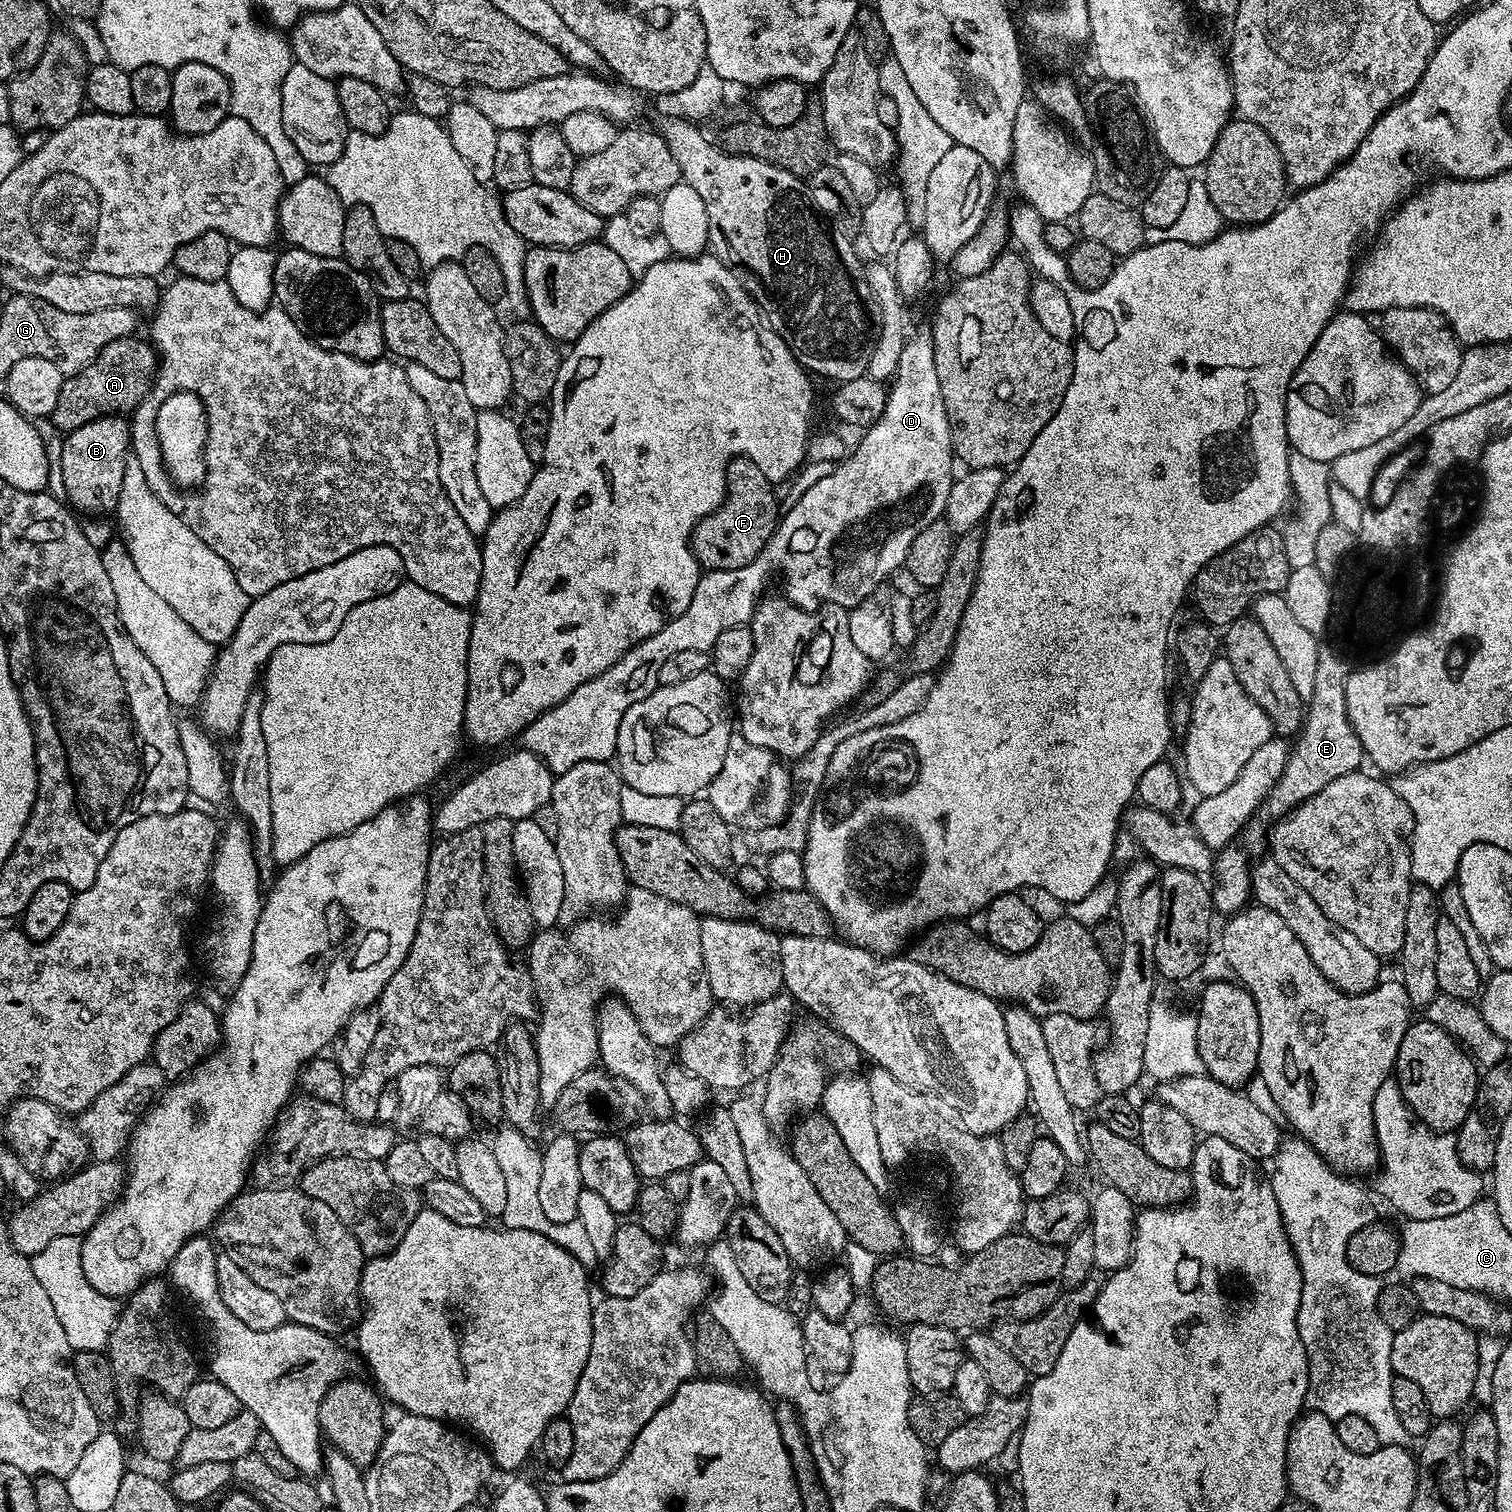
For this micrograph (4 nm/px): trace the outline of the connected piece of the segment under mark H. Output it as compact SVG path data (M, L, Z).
M679 114L666 117L658 125L658 131L666 142L666 146L670 146L670 154L674 154L674 162L678 162L681 181L692 186L698 192L699 197L702 198L706 214L709 216L709 241L724 240L725 246L760 279L752 281L749 279L746 287L752 293L752 298L756 301L764 319L768 321L768 325L792 347L792 352L796 355L796 361L809 373L815 374L817 377L819 377L818 375L825 376L828 380L836 380L835 382L856 380L858 377L865 375L870 358L874 354L877 329L875 327L868 328L868 312L864 309L864 304L869 304L869 306L875 305L876 299L866 282L866 278L862 274L852 276L851 270L844 265L843 258L836 253L836 246L838 247L838 244L834 239L834 229L828 216L816 205L816 199L812 196L812 191L808 188L807 183L801 177L790 174L785 168L779 168L770 162L762 162L753 156L730 155L729 152L724 151L719 144L713 142L709 137L708 141L704 137L704 132L700 129L700 126L697 126L693 121Z

